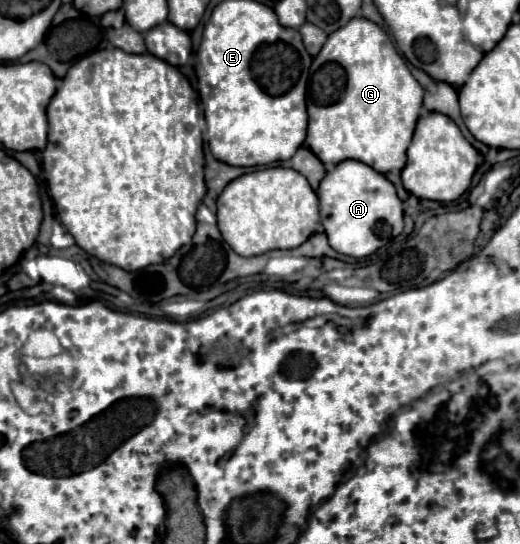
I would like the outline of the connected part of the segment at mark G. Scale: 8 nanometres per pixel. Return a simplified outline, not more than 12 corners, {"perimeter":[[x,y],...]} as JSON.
{"perimeter":[[355,17],[313,59],[305,145],[403,169],[423,87]]}

